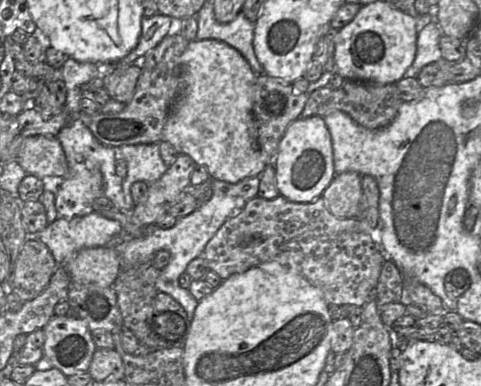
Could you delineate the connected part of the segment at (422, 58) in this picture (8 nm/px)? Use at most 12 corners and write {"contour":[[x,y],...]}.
{"contour":[[435,23],[417,35],[413,64],[404,78],[416,78],[421,69],[442,59],[443,36]]}

